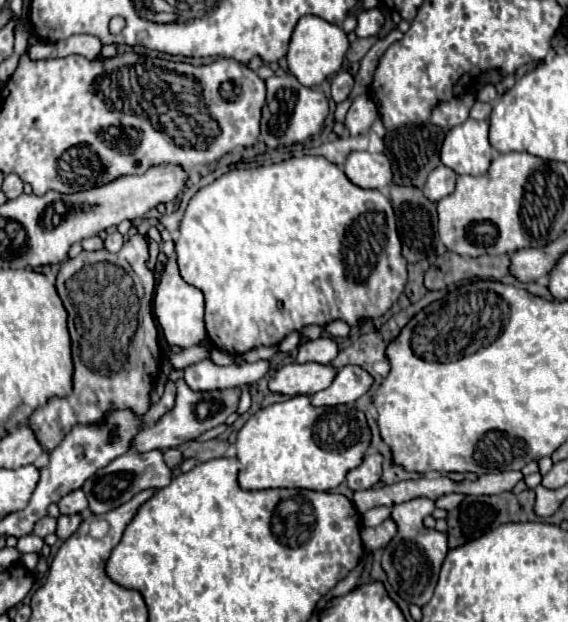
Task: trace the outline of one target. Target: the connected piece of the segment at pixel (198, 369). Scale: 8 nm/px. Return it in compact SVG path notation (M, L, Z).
M204 359L196 365L190 365L184 373L184 379L194 391L214 391L214 389L230 389L240 385L250 385L264 377L270 369L270 361L256 361L244 365L228 365L220 367L210 359Z

